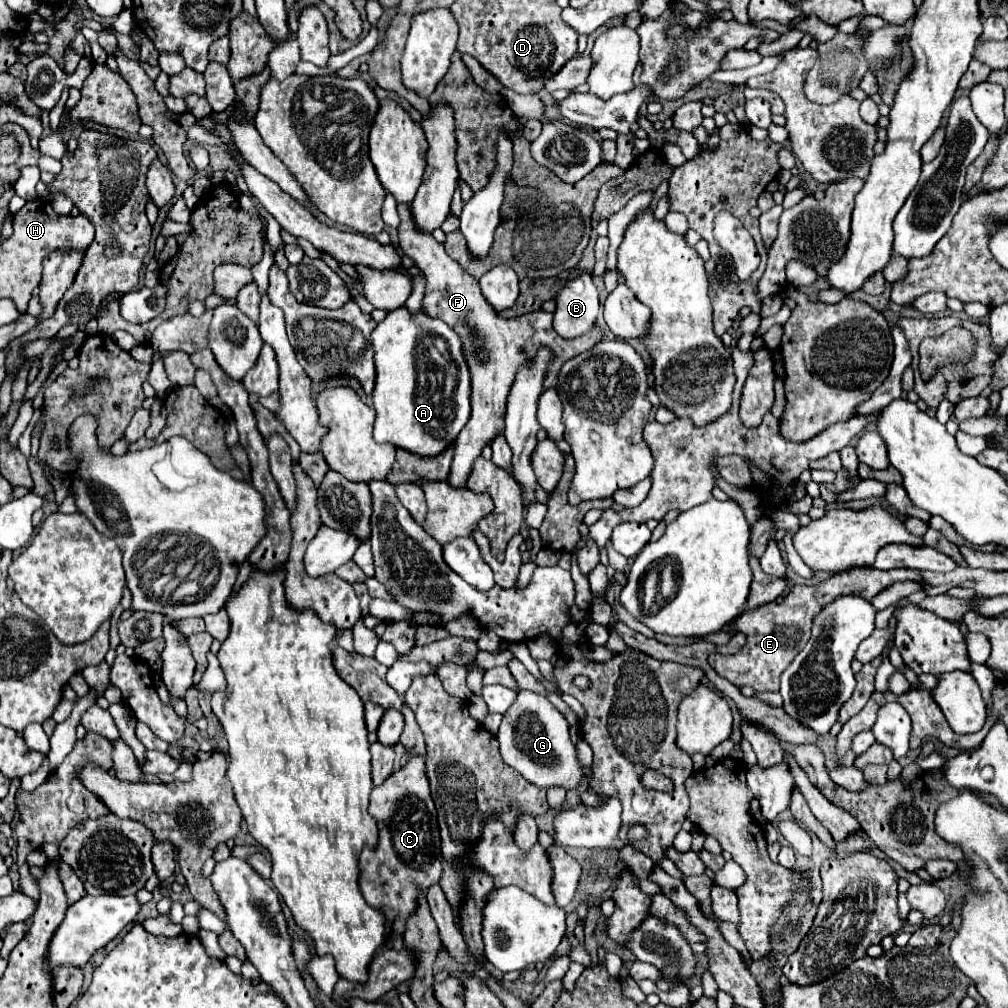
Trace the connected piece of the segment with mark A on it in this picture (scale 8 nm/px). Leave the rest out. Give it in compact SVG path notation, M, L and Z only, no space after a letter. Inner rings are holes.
M406 306L390 312L372 332L372 348L374 348L374 364L376 364L376 386L372 392L372 402L376 410L374 424L374 440L388 442L396 448L404 448L422 458L438 456L448 444L456 440L460 430L470 418L470 370L466 358L462 354L460 336L440 318L426 314L424 310L410 312ZM436 370L448 376L448 386L444 386L444 396L440 392L442 386L436 382Z

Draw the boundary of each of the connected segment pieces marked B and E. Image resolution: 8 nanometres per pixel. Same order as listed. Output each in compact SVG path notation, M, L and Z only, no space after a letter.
M590 274L568 280L554 296L554 302L554 330L562 338L578 338L596 326L600 302Z
M858 566L854 570L836 572L834 576L830 576L828 580L824 580L816 586L796 584L782 598L782 602L770 602L770 604L758 606L754 610L746 610L738 618L734 618L734 622L730 624L730 632L732 634L742 632L746 636L746 644L742 646L742 650L738 654L712 652L708 656L708 662L722 678L726 678L728 682L732 682L738 688L752 686L756 694L778 692L782 670L786 670L790 666L790 662L794 660L794 656L798 654L798 650L802 650L802 646L806 646L806 642L810 638L810 626L812 626L814 614L818 614L818 610L826 602L830 602L830 598L834 598L838 594L862 594L864 598L874 598L876 594L880 594L884 588L888 588L894 582L902 582L902 580L920 582L920 578L922 578L920 574L922 574L922 570L912 570L912 568L876 570L872 566Z

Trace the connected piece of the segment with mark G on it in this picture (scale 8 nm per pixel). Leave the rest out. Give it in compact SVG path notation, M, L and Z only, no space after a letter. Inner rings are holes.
M520 690L514 704L504 712L496 738L500 742L502 760L542 790L564 788L566 792L574 792L588 780L576 744L568 734L568 720L542 694Z

